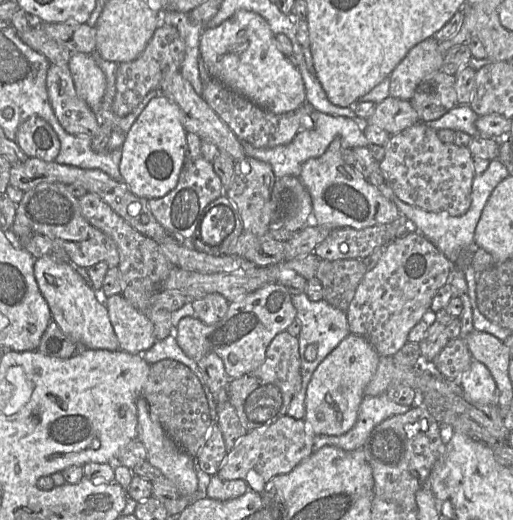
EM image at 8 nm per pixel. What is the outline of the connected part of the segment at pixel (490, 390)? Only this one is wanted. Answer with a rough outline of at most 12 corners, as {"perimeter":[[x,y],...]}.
{"perimeter":[[473,360],[458,379],[470,402],[497,405],[496,383]]}

